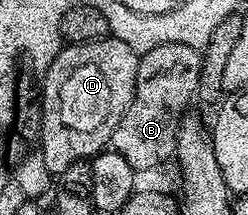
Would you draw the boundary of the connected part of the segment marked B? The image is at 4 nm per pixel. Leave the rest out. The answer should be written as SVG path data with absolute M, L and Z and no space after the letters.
M179 42L155 46L155 50L140 53L137 62L137 85L131 102L115 126L112 151L123 154L138 173L157 168L174 159L181 118L186 115L189 99L197 95L201 73L201 52Z

